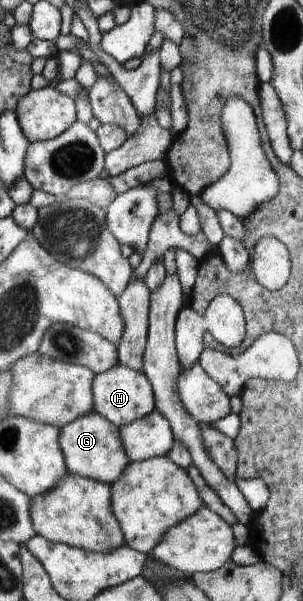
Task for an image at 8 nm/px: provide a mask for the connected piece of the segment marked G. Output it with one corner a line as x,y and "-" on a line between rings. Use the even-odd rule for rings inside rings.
92,411
59,429
58,444
69,472
93,478
106,484
117,481
129,461
121,445
120,431
116,425

